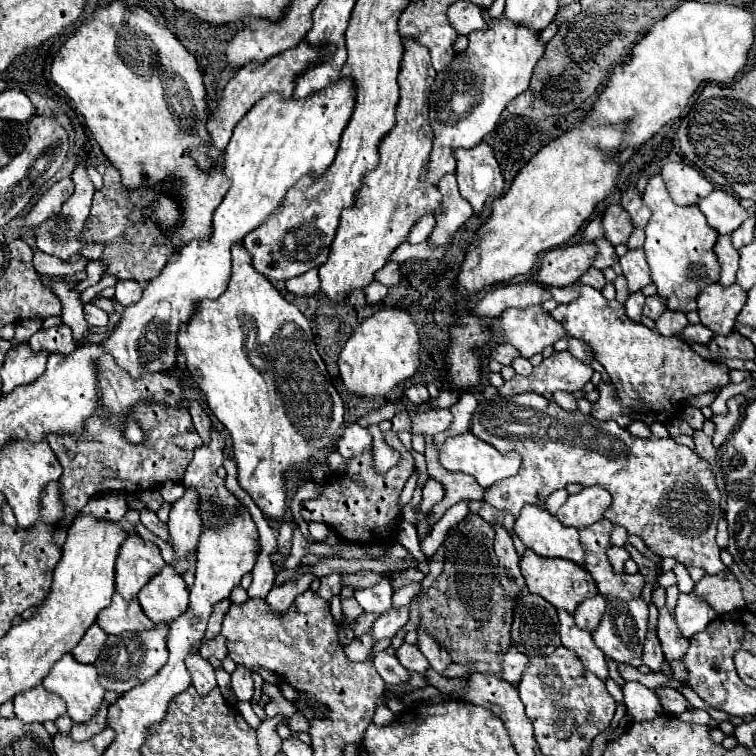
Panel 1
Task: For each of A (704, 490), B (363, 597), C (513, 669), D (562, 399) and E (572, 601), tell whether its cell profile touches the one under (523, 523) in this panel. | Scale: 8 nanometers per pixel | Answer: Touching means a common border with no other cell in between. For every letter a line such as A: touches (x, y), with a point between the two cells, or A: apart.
A: touches (531, 504)
B: apart
C: apart
D: apart
E: touches (554, 557)

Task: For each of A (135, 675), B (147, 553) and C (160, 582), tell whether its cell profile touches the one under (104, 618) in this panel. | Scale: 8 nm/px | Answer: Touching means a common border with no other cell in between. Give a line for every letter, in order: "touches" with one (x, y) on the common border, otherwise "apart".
A: touches (132, 631)
B: touches (123, 597)
C: touches (143, 611)

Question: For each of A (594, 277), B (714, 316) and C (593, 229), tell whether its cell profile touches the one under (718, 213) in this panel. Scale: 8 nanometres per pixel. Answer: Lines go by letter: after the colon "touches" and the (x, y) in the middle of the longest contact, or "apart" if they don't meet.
A: apart
B: apart
C: apart

